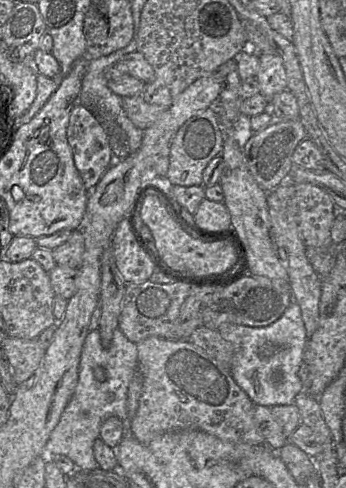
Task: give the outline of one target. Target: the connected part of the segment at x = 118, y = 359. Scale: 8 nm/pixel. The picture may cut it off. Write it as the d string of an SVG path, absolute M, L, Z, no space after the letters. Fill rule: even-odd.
M118 327L113 333L110 347L101 345L99 330L87 334L79 362L78 382L74 393L65 407L56 427L45 445L50 455L65 455L76 465L76 470L91 471L99 467L93 451L94 441L100 437L100 427L104 420L116 416L127 421L127 393L129 384L138 371L137 344L131 342ZM96 366L106 369L107 378L100 382L94 377Z

